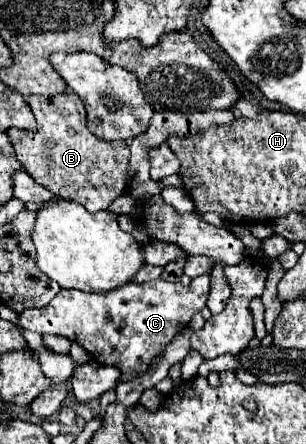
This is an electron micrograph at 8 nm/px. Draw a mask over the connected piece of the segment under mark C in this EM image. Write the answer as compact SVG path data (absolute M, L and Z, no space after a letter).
M203 274L193 278L189 286L159 278L143 284L131 282L131 286L123 286L115 294L99 294L99 298L81 290L61 290L47 306L23 310L17 318L19 326L29 332L65 336L83 346L101 364L119 366L129 374L143 374L153 358L163 354L167 344L205 308L209 288L211 276Z

